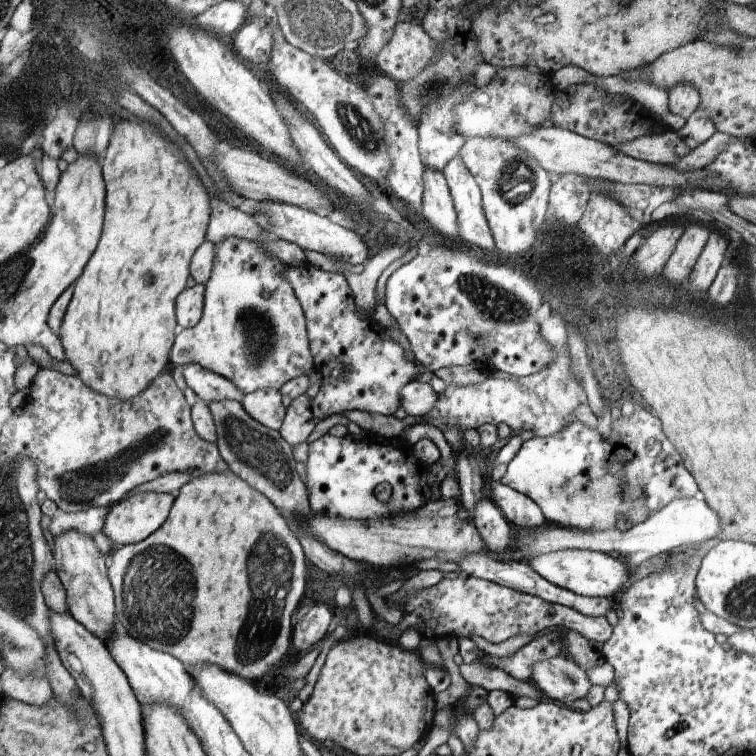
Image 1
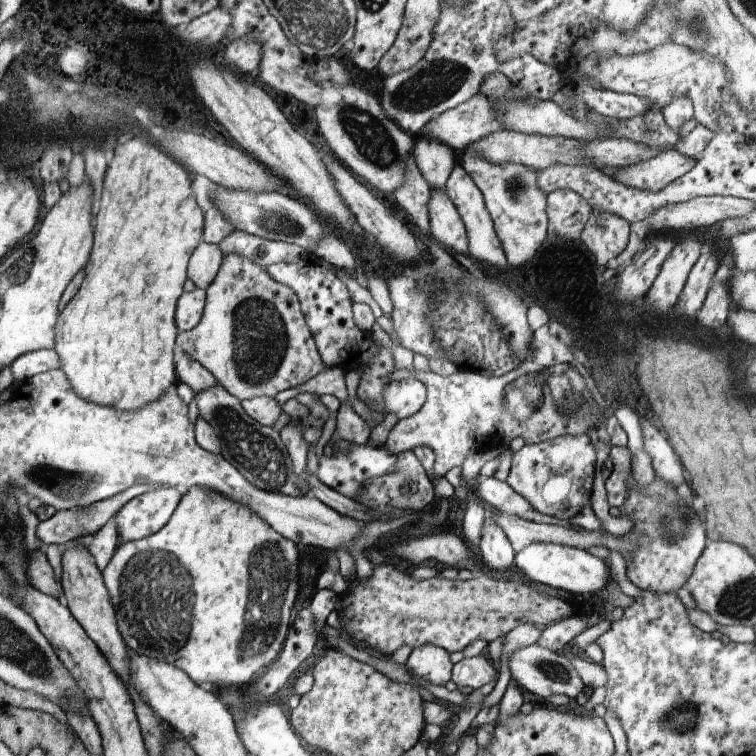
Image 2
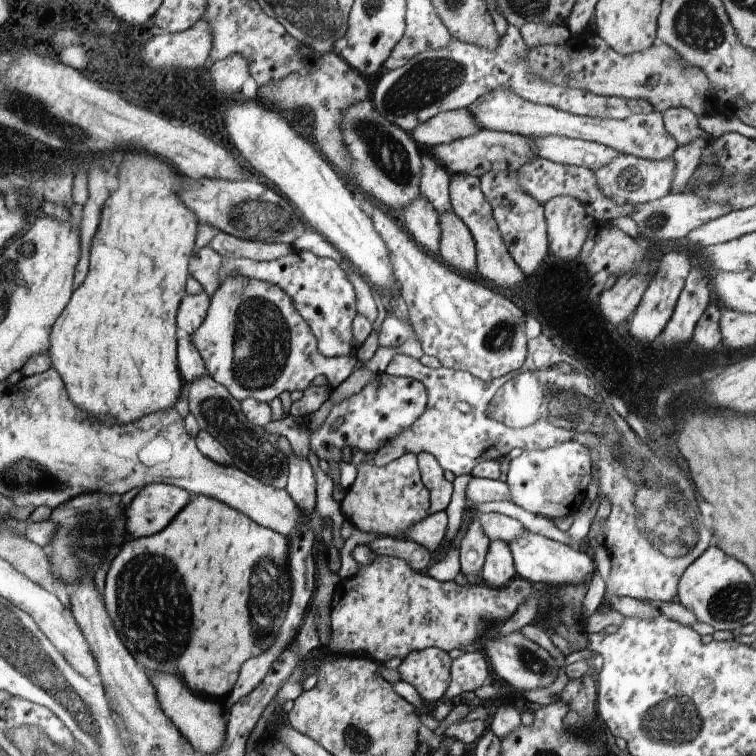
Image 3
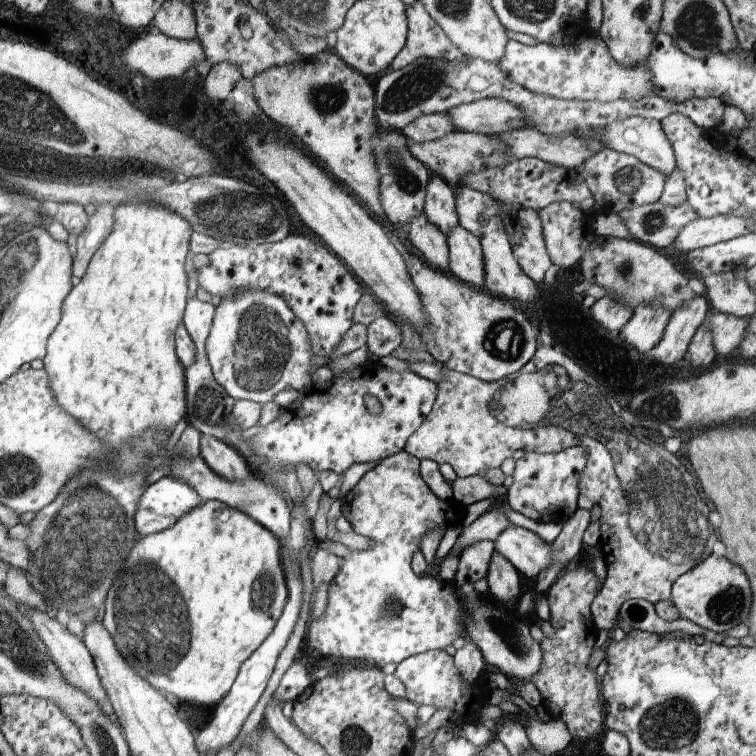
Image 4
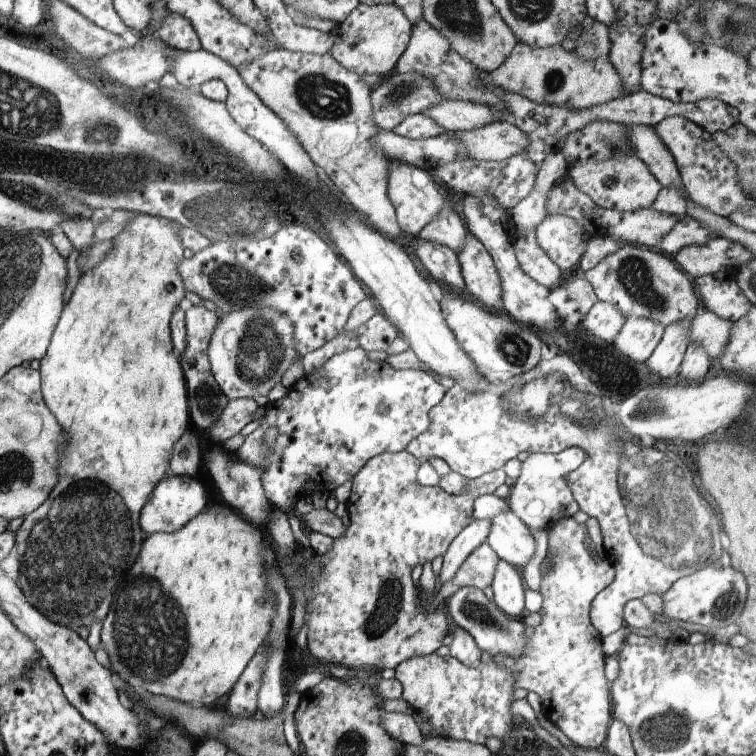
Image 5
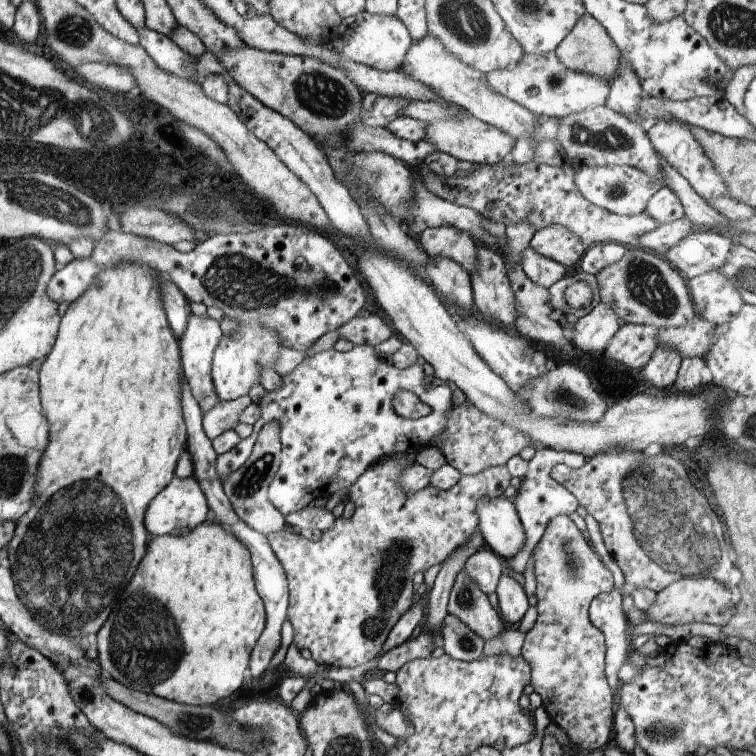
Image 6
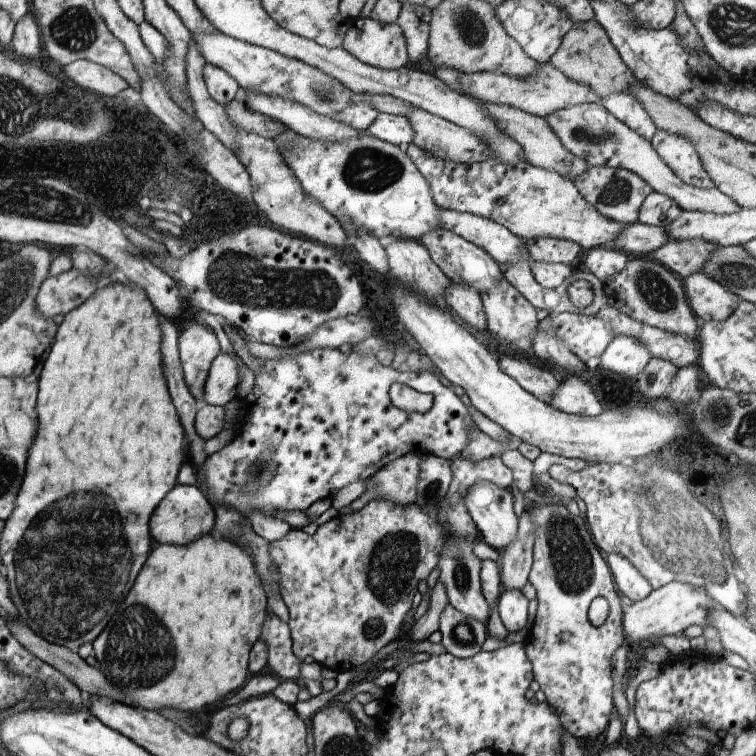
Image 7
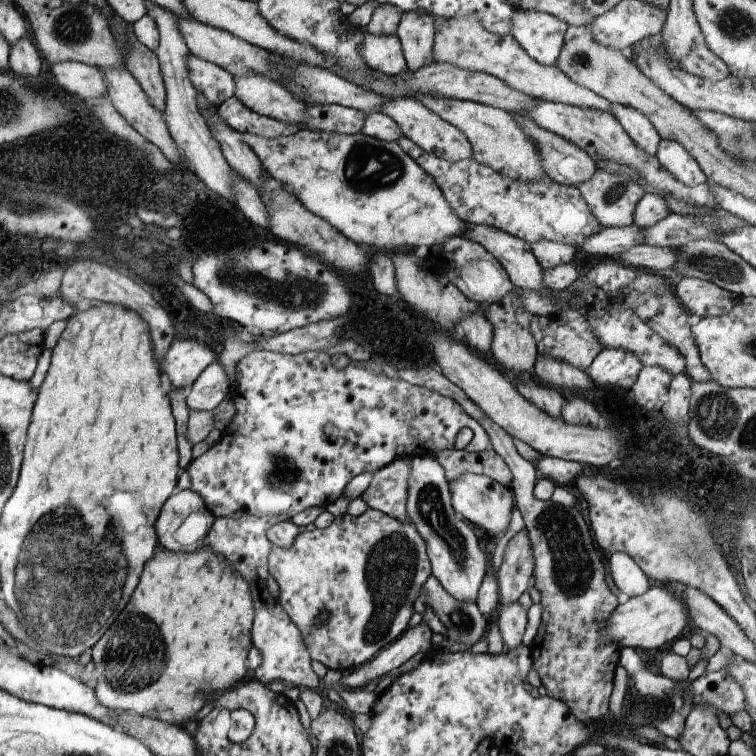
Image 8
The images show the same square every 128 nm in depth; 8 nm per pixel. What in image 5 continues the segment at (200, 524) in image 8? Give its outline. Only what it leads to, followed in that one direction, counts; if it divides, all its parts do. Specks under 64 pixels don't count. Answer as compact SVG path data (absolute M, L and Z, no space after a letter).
M166 475L154 487L153 494L142 507L140 514L141 528L147 535L152 533L171 533L185 526L190 519L206 510L210 503L208 492L202 484L201 476L170 476Z

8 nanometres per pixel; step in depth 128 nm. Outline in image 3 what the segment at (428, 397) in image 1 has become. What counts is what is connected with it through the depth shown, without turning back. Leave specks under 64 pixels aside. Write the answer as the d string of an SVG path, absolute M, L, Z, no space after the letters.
M385 372L366 384L358 394L335 404L317 432L310 430L310 449L321 460L339 462L342 450L350 446L357 457L378 450L400 431L408 428L428 406L428 389L422 381L390 376Z

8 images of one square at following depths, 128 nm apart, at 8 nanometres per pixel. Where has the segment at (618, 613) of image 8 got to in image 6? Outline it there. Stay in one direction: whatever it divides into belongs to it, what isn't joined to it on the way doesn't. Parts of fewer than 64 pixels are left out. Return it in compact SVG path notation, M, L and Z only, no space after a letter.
M686 577L678 579L657 592L654 602L644 611L649 621L660 624L690 624L691 622L706 622L716 626L726 626L733 617L732 592L723 583L709 577Z

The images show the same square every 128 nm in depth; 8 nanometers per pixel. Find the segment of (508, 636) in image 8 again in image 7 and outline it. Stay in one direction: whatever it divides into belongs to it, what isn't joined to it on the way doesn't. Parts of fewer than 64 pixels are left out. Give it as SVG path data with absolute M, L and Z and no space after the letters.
M502 587L498 599L498 612L509 632L522 630L528 620L529 598L520 589Z

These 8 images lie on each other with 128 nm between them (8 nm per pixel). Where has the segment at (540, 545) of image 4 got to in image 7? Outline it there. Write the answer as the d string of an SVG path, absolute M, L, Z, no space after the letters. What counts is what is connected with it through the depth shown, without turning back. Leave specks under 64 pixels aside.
M477 482L466 498L470 516L482 533L484 541L495 550L502 550L517 538L518 516L512 508L512 494L495 484Z

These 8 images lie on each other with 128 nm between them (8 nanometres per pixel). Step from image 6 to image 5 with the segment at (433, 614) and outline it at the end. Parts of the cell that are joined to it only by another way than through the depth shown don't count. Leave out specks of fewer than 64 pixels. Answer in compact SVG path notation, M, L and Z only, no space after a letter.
M490 519L472 520L450 544L449 550L443 555L442 571L438 576L442 584L454 577L458 568L474 550L478 550L482 544L487 543L490 522Z

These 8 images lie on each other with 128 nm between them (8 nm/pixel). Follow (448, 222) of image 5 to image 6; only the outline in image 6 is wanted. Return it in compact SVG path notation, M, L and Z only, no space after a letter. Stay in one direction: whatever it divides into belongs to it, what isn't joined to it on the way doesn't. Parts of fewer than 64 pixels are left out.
M446 225L425 228L420 233L420 244L429 257L450 257L470 274L477 263L478 242L462 229Z

